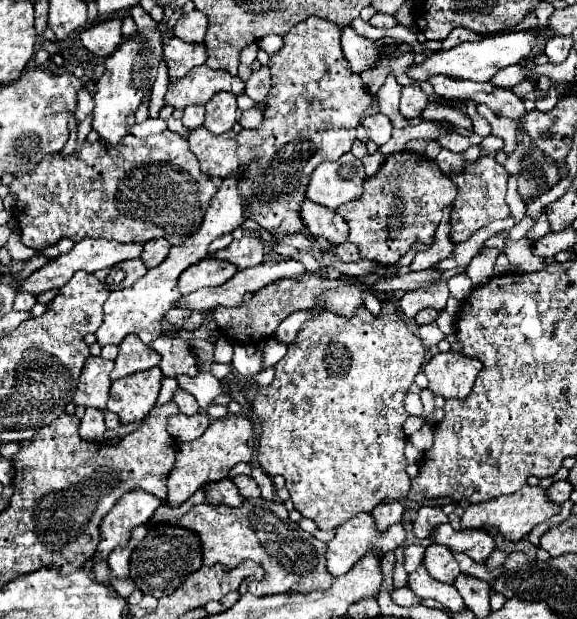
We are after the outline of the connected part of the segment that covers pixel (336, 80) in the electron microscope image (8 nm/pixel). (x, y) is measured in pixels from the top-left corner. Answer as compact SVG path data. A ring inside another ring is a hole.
M309 17L309 19L305 19L303 23L297 23L297 25L287 33L283 49L277 51L277 53L271 57L271 61L269 61L269 69L271 69L271 91L269 91L269 95L267 95L267 109L265 109L265 115L267 115L267 117L265 117L261 129L257 129L257 131L241 131L241 133L215 135L215 133L211 133L211 131L199 127L199 129L193 129L193 131L189 133L189 137L187 137L189 147L191 147L191 151L197 155L199 163L201 163L201 171L203 171L205 175L225 179L225 177L231 177L233 173L241 173L241 177L239 177L241 181L237 183L237 189L239 189L241 197L247 201L247 205L245 205L245 207L247 207L247 217L253 219L253 221L257 221L263 229L267 229L267 231L269 231L271 235L275 235L275 237L283 237L283 235L291 235L291 233L301 233L301 231L305 229L305 223L303 223L303 219L301 219L301 215L299 215L299 209L301 209L301 203L305 201L305 191L307 191L309 177L311 177L313 169L315 169L319 163L337 161L343 153L351 151L351 145L353 145L353 141L355 141L355 137L357 137L355 127L359 125L361 113L371 105L371 93L363 87L361 77L351 71L349 61L347 61L347 57L343 55L343 49L341 49L341 33L343 33L343 31L341 31L339 25L329 23L329 21L325 21L325 19L319 19L319 17Z

